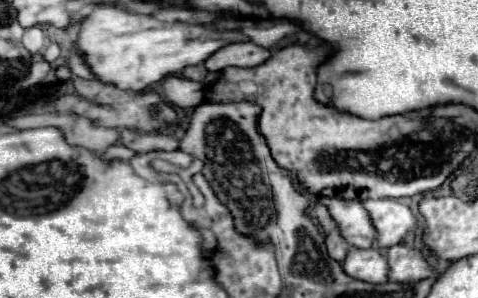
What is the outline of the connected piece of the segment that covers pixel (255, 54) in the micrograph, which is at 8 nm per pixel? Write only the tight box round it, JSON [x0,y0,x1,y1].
[205,43,269,71]

